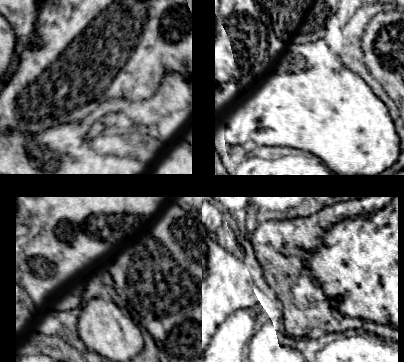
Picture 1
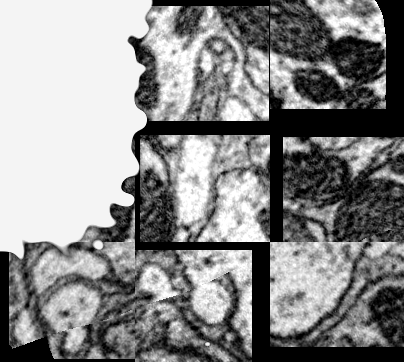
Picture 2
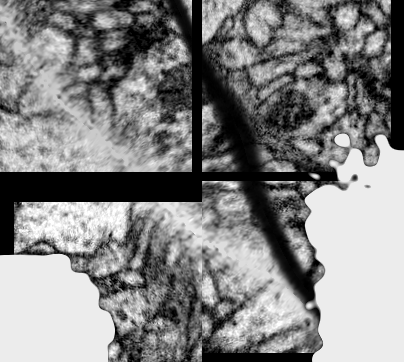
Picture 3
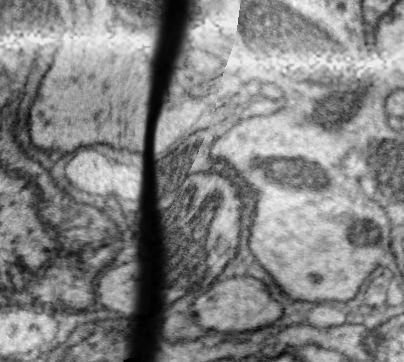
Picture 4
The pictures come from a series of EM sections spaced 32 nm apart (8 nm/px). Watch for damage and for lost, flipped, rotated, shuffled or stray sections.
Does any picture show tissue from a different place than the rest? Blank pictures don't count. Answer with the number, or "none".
3

